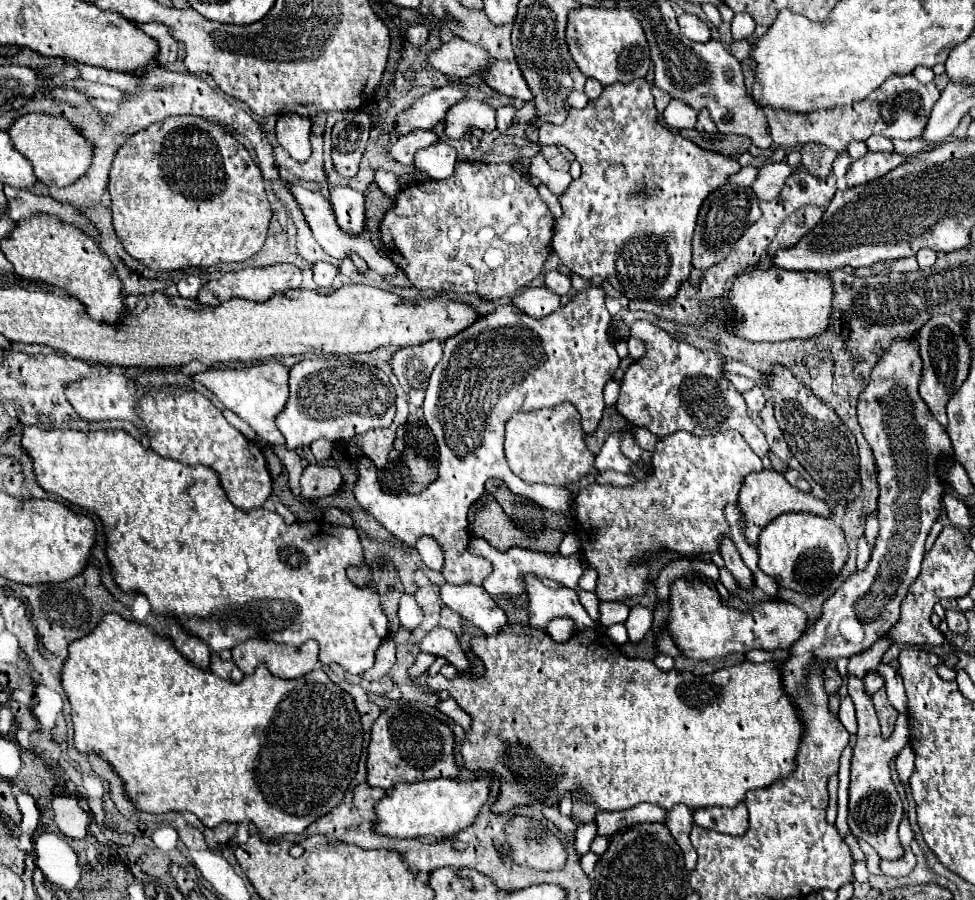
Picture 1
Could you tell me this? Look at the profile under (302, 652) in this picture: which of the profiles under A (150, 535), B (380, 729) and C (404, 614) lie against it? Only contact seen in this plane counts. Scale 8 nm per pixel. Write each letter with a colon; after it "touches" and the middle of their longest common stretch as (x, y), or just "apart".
A: touches (284, 643)
B: apart
C: apart

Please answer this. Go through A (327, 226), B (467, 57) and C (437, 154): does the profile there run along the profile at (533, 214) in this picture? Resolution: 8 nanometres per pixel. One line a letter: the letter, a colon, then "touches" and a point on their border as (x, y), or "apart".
A: touches (392, 261)
B: apart
C: touches (447, 176)

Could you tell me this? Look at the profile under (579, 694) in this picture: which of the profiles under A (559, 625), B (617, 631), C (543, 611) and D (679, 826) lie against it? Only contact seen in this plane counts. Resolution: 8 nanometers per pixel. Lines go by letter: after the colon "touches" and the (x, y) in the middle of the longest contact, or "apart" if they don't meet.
A: touches (555, 640)
B: touches (611, 640)
C: touches (536, 627)
D: touches (681, 803)

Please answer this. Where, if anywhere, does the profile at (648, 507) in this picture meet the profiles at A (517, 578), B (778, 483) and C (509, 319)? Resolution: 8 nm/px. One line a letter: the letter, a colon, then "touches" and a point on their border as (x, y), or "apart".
A: touches (584, 559)
B: touches (743, 483)
C: touches (574, 507)

